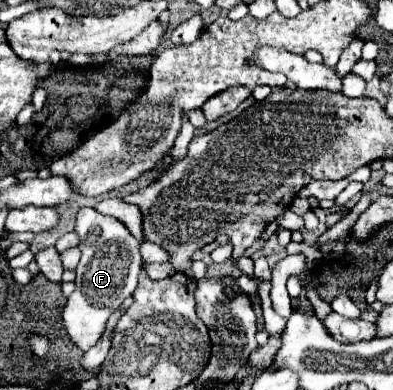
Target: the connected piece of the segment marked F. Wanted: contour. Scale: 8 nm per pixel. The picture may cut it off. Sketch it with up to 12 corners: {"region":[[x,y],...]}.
{"region":[[78,209],[82,259],[62,319],[88,351],[134,293],[142,257],[128,227]]}

